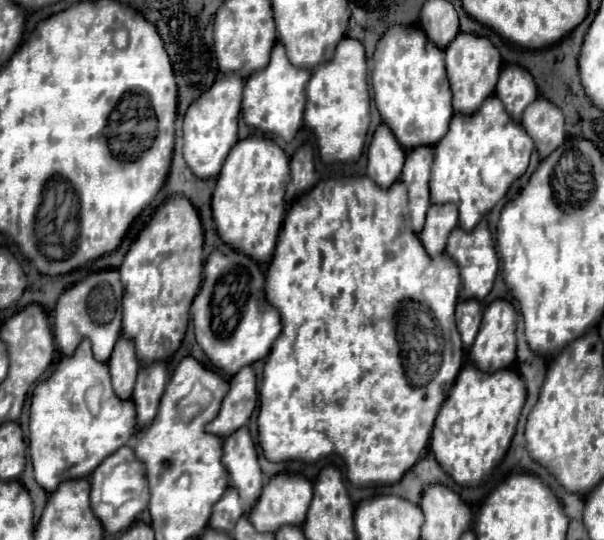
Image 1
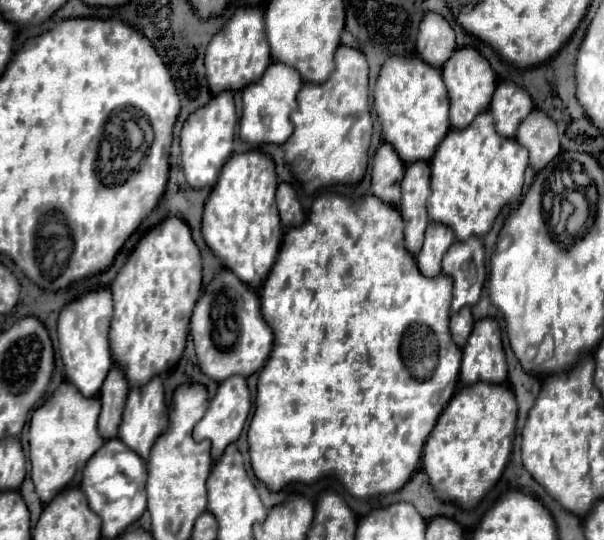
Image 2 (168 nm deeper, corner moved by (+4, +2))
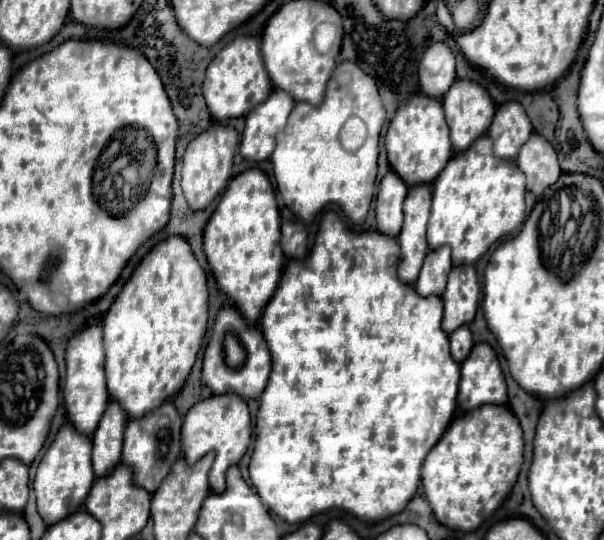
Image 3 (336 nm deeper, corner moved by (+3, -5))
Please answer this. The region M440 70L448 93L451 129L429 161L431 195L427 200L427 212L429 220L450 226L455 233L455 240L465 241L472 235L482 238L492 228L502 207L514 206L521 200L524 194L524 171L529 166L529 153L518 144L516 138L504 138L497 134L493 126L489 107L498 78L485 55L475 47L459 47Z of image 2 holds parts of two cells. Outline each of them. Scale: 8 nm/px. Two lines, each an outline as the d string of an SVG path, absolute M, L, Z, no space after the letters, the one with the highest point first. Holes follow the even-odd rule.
M470 46L456 48L455 54L440 70L448 93L451 128L465 129L482 110L489 110L498 82L496 72L492 70L485 55Z
M482 110L465 129L451 128L429 161L431 168L431 195L427 200L429 220L450 226L455 233L455 240L465 241L472 235L482 238L492 228L502 207L514 206L521 200L524 194L524 171L528 166L528 151L518 144L516 138L504 138L497 134L493 126L492 112Z

